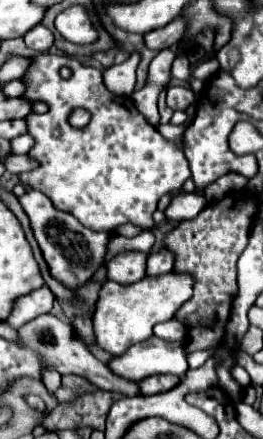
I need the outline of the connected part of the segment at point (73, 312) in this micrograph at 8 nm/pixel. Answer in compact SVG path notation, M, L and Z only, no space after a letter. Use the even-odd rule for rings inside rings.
M39 261L41 265L41 273L45 277L45 285L49 285L49 289L55 293L55 297L59 299L65 315L71 319L75 331L85 339L85 343L93 343L93 325L91 325L91 317L95 311L95 301L97 301L97 293L101 283L87 283L83 287L79 287L79 291L65 287L61 281L53 279L49 275L49 267L45 265L45 261Z

